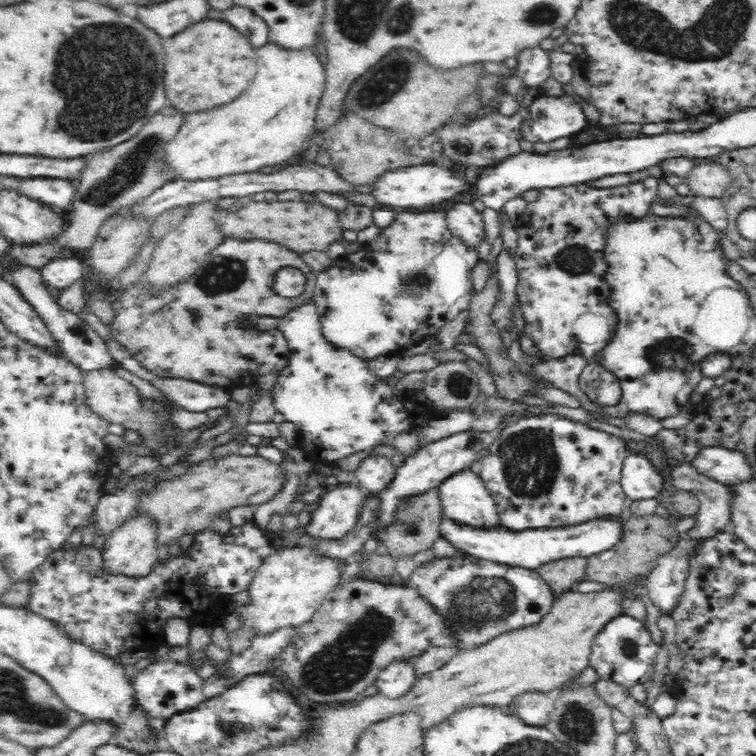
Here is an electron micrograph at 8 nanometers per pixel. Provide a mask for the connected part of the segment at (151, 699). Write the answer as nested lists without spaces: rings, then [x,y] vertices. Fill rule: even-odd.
[[[204,647],[192,652],[184,662],[172,662],[171,659],[149,662],[146,668],[133,674],[134,699],[147,714],[147,717],[165,719],[166,721],[176,714],[197,708],[206,701],[204,678],[200,676],[198,670],[204,664],[213,663],[214,661],[210,659]]]

